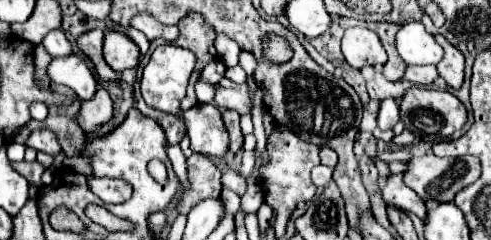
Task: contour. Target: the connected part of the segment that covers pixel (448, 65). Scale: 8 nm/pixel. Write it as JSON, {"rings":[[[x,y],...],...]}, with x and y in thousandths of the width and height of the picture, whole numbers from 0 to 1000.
{"rings":[[[886,146],[886,171],[902,196],[906,229],[902,246],[890,263],[890,296],[894,321],[906,329],[906,346],[919,371],[935,371],[943,346],[943,279],[947,279],[947,238],[935,204],[927,204],[902,146]]]}

